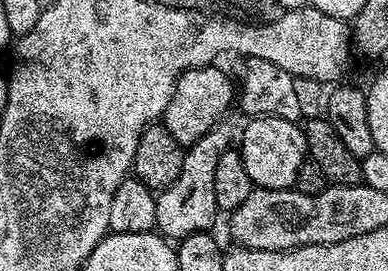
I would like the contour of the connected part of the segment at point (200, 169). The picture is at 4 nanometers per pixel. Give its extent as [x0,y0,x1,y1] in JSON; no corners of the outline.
[157,122,233,242]

